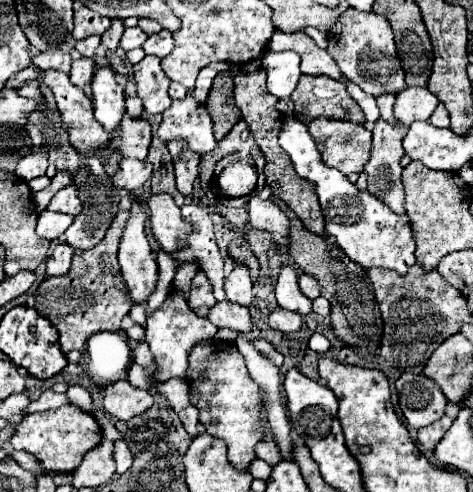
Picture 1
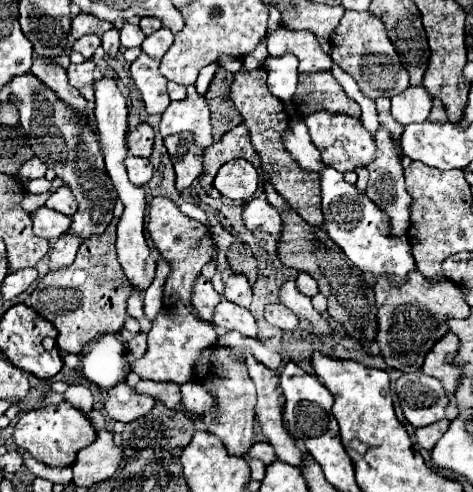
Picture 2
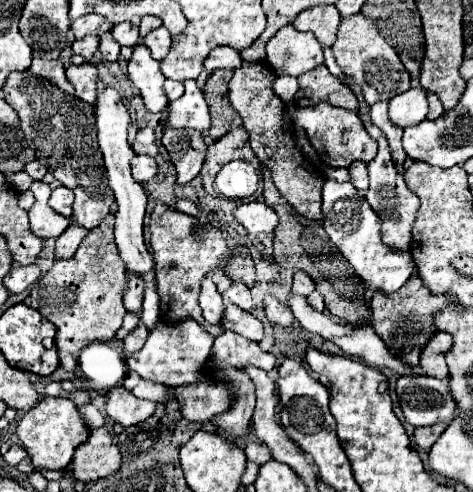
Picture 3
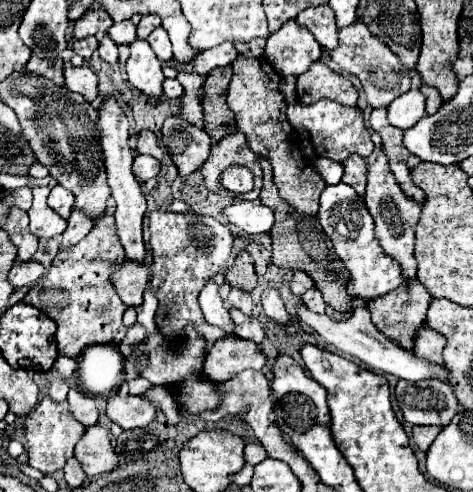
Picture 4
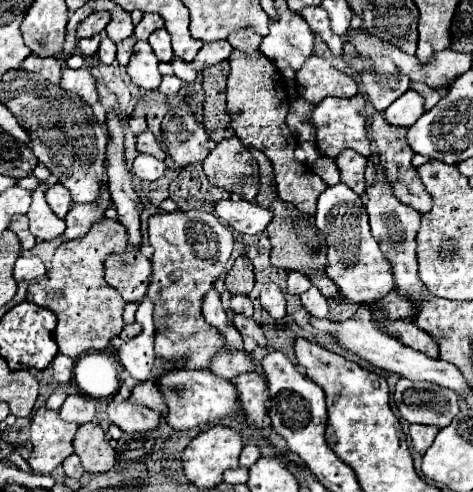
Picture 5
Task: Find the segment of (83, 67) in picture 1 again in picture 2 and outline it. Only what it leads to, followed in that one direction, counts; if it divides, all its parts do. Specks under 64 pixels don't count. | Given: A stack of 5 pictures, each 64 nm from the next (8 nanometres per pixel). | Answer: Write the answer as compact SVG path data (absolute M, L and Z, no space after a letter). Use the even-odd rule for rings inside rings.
M84 60L82 64L70 64L68 68L68 78L74 88L80 90L80 94L88 100L94 102L94 72L96 64L92 60Z

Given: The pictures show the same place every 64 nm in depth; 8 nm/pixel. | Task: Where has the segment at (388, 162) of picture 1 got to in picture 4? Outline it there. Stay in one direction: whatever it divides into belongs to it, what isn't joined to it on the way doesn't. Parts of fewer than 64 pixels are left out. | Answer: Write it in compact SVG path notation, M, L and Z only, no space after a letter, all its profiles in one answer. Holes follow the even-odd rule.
M380 148L380 152L378 152L378 158L368 166L368 188L366 188L364 202L366 202L370 214L372 214L374 222L376 222L376 238L380 240L382 248L388 250L388 254L390 254L394 260L398 260L398 262L402 264L404 276L406 276L406 278L414 278L414 276L416 276L416 260L414 260L414 226L416 226L416 220L420 218L422 204L416 202L416 200L412 200L410 196L404 194L404 190L402 190L400 184L396 182L394 174L390 172L388 158L386 158L386 154L382 152L382 148Z

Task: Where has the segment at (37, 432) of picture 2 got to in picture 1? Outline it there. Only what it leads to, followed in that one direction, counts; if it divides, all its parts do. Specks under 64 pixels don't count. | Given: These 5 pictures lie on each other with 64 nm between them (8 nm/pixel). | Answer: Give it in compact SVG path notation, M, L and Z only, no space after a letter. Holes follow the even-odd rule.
M66 404L58 410L28 414L22 420L22 424L18 424L10 442L12 442L14 450L30 452L46 472L68 474L80 466L84 454L88 450L96 448L100 444L100 440L102 440L102 430L100 430L98 422L94 420L94 416L80 410L78 406Z

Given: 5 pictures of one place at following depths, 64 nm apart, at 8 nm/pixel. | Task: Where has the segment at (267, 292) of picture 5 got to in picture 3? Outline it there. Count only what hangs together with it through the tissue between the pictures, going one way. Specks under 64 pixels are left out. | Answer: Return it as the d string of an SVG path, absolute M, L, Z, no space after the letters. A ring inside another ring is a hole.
M274 296L264 298L264 310L266 310L268 322L272 322L272 324L280 324L286 328L286 326L292 326L292 322L294 322L292 310L282 306Z

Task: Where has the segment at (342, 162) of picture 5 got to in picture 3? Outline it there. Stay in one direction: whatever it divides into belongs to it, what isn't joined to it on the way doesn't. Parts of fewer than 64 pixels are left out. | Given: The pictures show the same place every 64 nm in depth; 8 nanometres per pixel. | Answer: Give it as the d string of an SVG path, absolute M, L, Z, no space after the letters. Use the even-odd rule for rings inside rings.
M356 162L352 164L350 170L350 176L352 176L352 184L356 186L356 190L360 192L366 192L368 190L368 170L366 170L366 164L364 162Z

